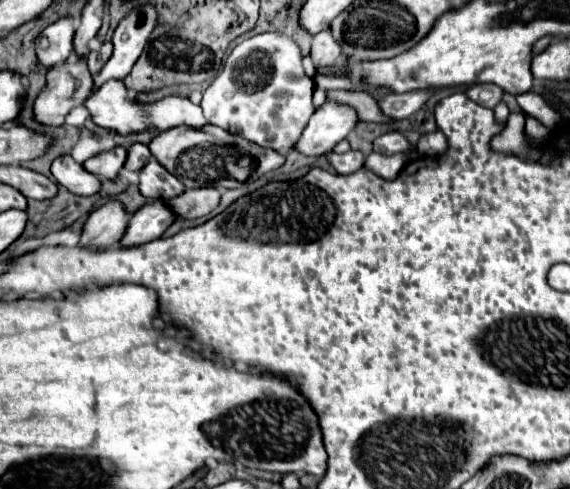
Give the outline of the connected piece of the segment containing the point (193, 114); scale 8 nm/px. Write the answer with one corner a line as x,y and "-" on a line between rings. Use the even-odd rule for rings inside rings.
108,80
106,84
102,84
94,94
90,94
90,98
86,100
86,108
90,112
90,118
96,126
112,130
120,136
126,134
136,134
136,132
144,132
144,130
168,130
174,126
192,126
192,128
200,128
206,122
206,118
202,116
202,108
192,104
188,98
182,96
166,96
162,100
156,102
148,102
148,104
140,104
138,100
128,96
128,90
124,86
122,80

